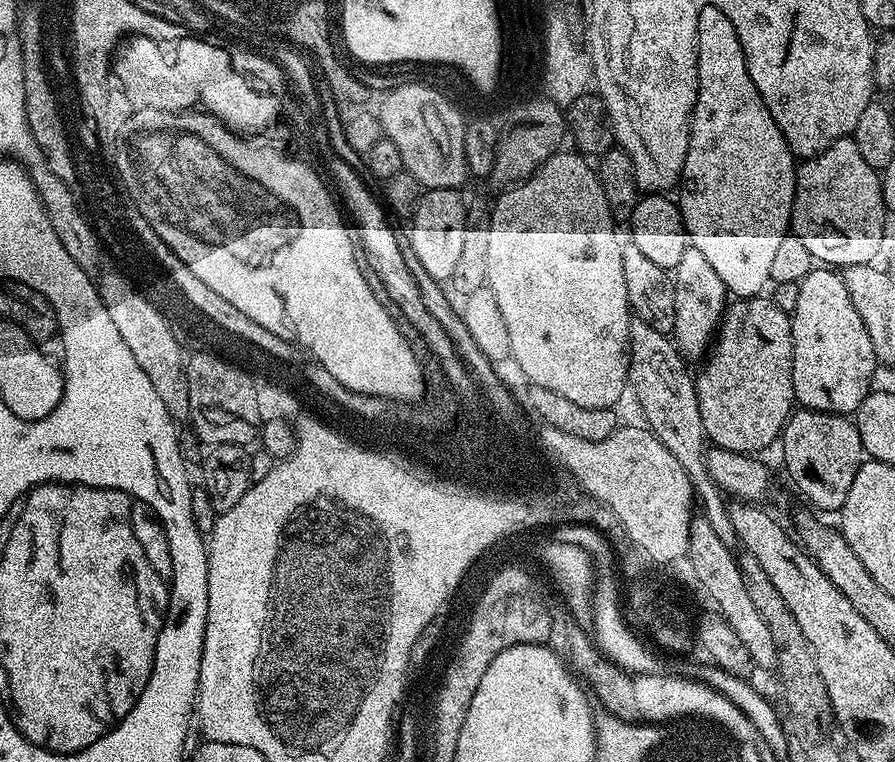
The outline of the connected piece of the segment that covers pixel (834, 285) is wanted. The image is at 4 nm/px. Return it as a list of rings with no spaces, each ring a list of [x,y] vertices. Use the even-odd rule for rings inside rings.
[[[816,266],[799,282],[798,306],[790,313],[792,317],[792,373],[794,394],[800,408],[813,408],[816,412],[837,414],[855,413],[856,407],[868,397],[873,387],[872,375],[878,369],[874,346],[854,302],[850,302],[850,290],[846,290],[843,275],[828,266]]]

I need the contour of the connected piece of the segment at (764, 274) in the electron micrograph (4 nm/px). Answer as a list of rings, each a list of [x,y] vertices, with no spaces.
[[[710,2],[705,3],[698,14],[698,38],[696,39],[696,53],[698,54],[698,90],[696,91],[696,107],[692,110],[692,123],[688,133],[688,153],[684,163],[684,175],[678,185],[678,203],[680,213],[684,219],[684,225],[688,231],[691,247],[702,250],[702,255],[714,266],[718,278],[726,282],[729,293],[736,298],[747,298],[761,295],[769,287],[771,281],[771,267],[774,257],[777,256],[778,246],[781,245],[784,236],[789,235],[792,223],[792,203],[796,193],[796,170],[798,167],[797,157],[793,156],[786,138],[782,138],[782,130],[778,130],[778,122],[770,118],[770,110],[762,102],[754,82],[750,78],[750,70],[746,66],[746,58],[742,54],[742,42],[738,42],[738,30],[734,30],[734,22],[718,10]]]

